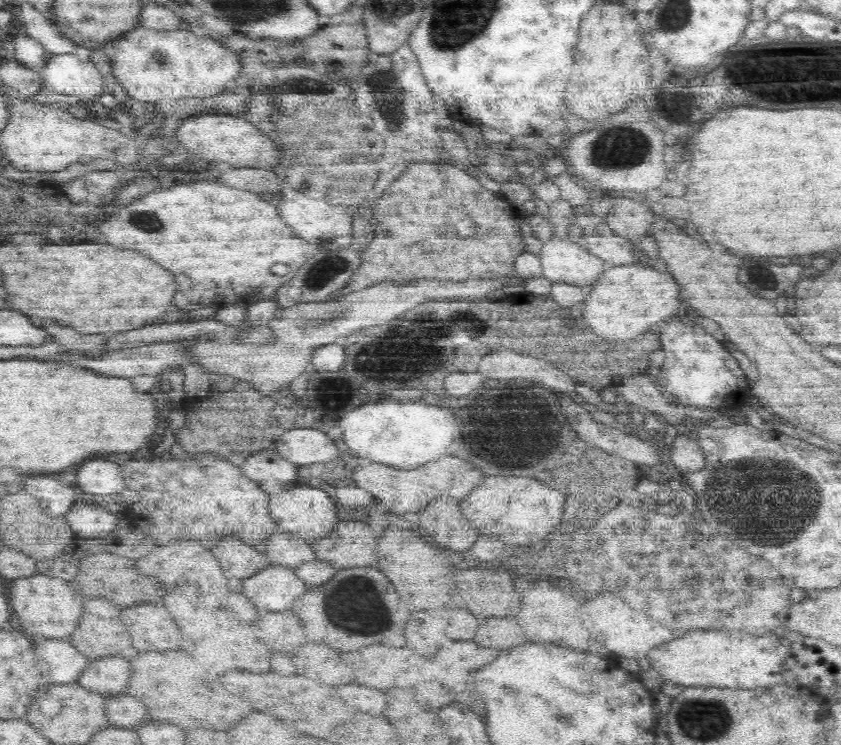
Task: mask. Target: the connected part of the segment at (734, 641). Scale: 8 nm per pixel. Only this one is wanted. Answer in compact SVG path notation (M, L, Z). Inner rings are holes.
M694 630L688 632L682 638L674 638L672 642L666 642L658 648L654 648L648 656L654 664L654 668L668 680L680 682L682 686L718 686L718 688L756 688L766 687L771 688L778 686L780 682L784 681L784 670L782 663L790 652L791 642L784 636L752 636L752 634L744 634L744 632L718 632L718 630Z

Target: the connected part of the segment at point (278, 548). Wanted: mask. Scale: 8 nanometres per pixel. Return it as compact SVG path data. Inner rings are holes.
M274 533L272 538L264 540L266 556L272 564L295 568L302 562L314 560L312 548L304 540L288 538L288 534Z

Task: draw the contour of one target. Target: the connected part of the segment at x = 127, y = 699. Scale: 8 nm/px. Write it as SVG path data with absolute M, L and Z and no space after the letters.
M129 694L106 696L105 715L112 726L136 726L146 718L146 705Z

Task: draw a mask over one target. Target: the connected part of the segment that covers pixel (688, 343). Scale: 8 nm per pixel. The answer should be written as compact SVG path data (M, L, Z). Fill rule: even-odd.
M684 312L665 322L659 333L659 342L665 359L655 381L676 404L708 409L714 415L738 408L744 403L750 382L740 369L738 361L732 353L724 350L718 340L714 340L711 333L704 332L704 327L694 324L691 313Z

